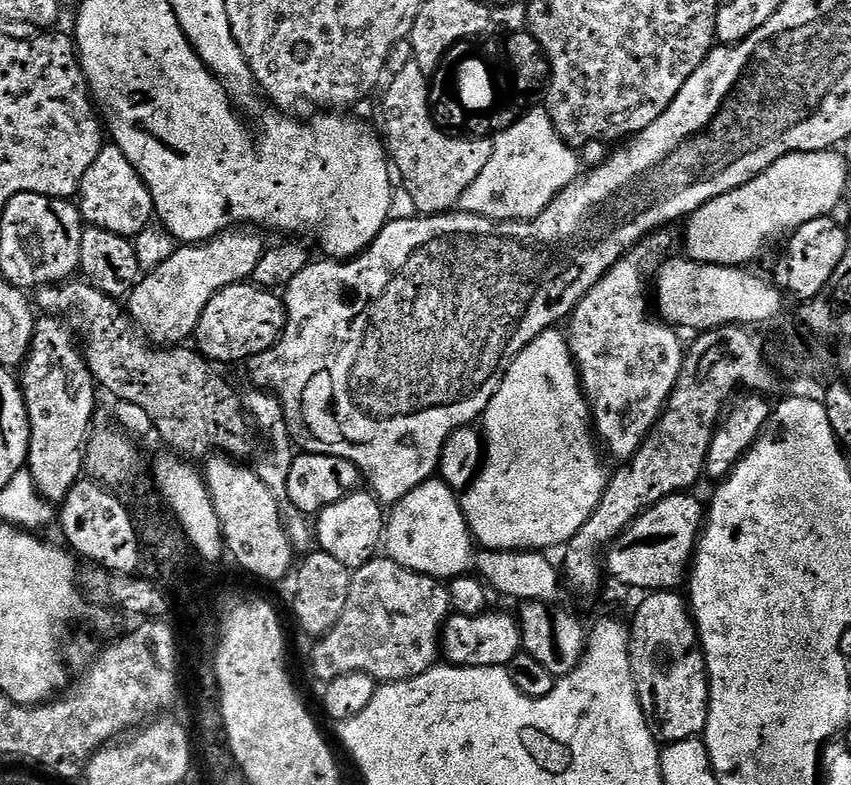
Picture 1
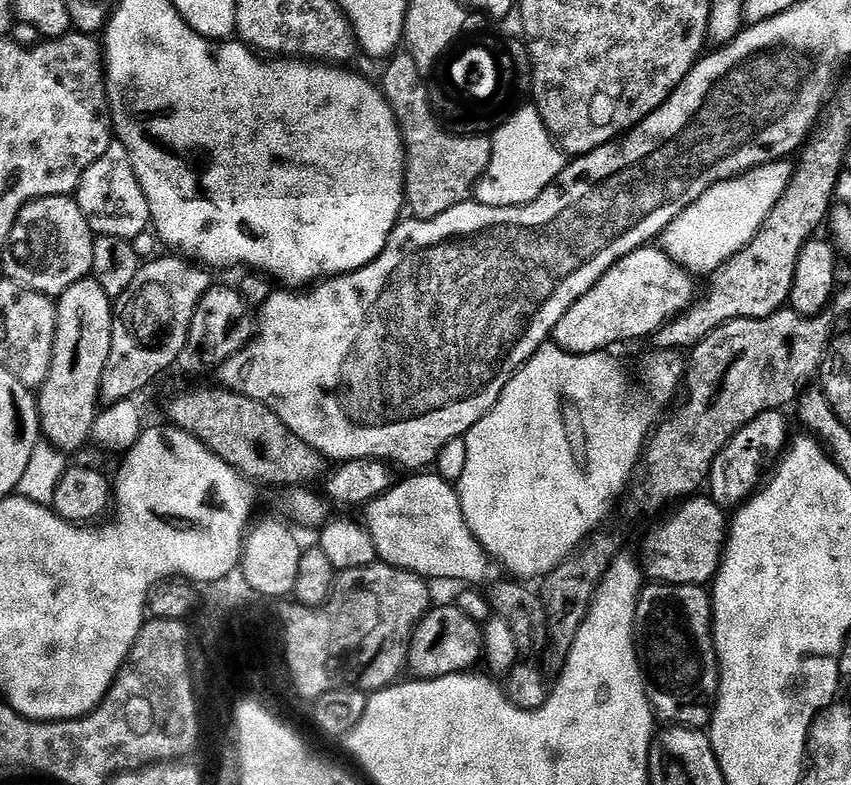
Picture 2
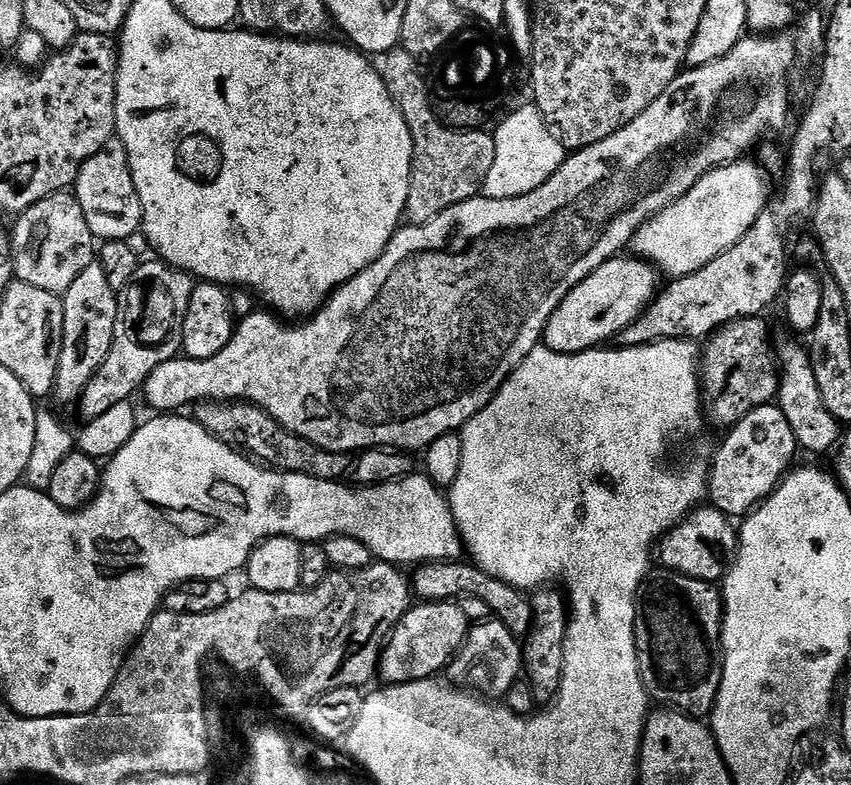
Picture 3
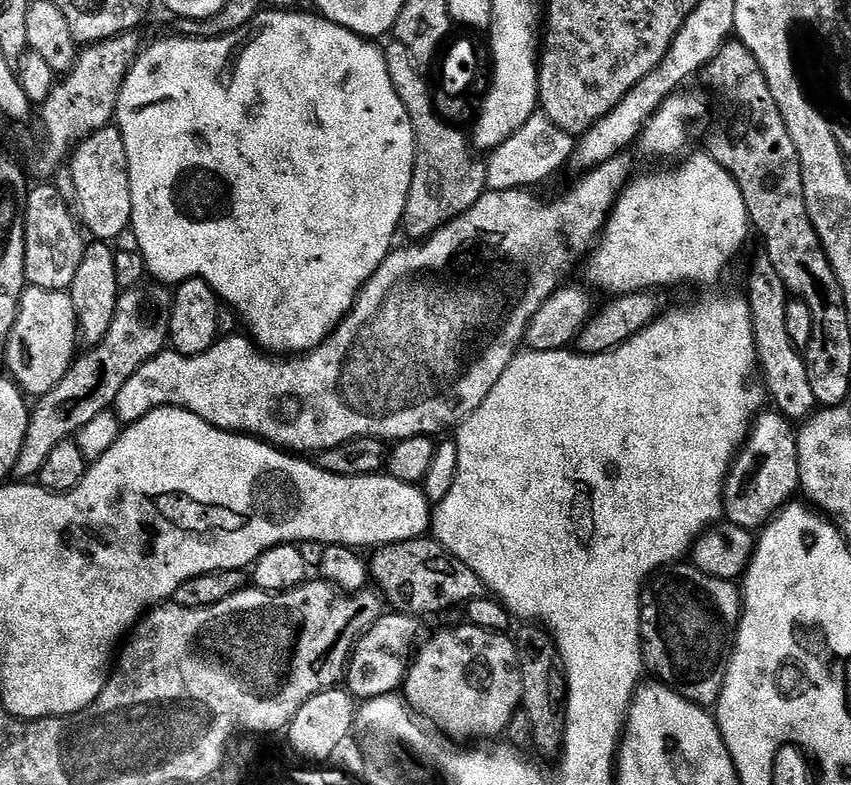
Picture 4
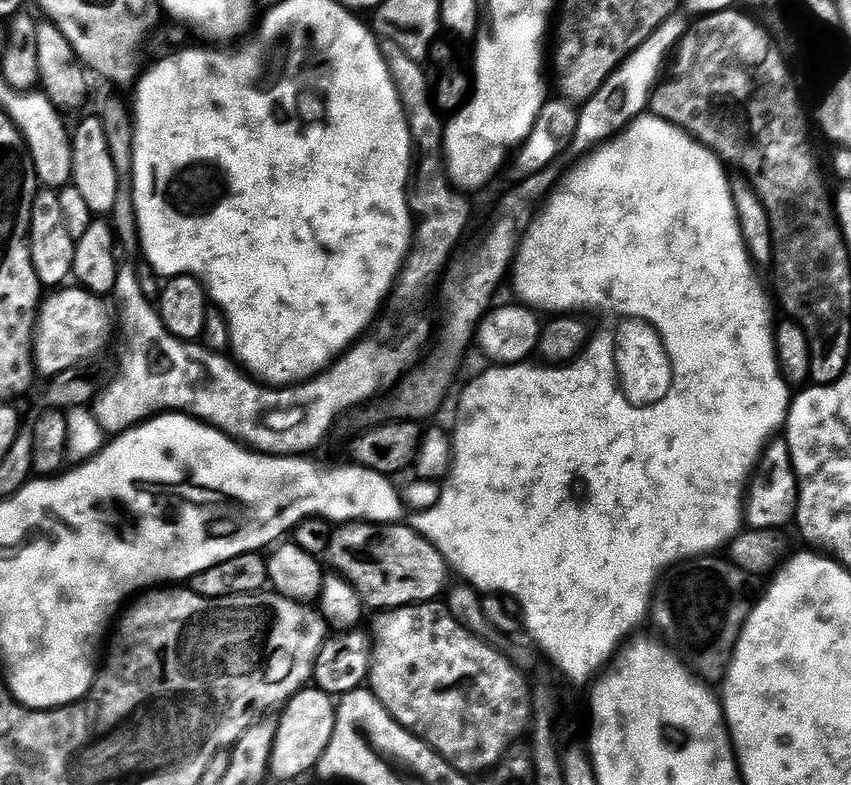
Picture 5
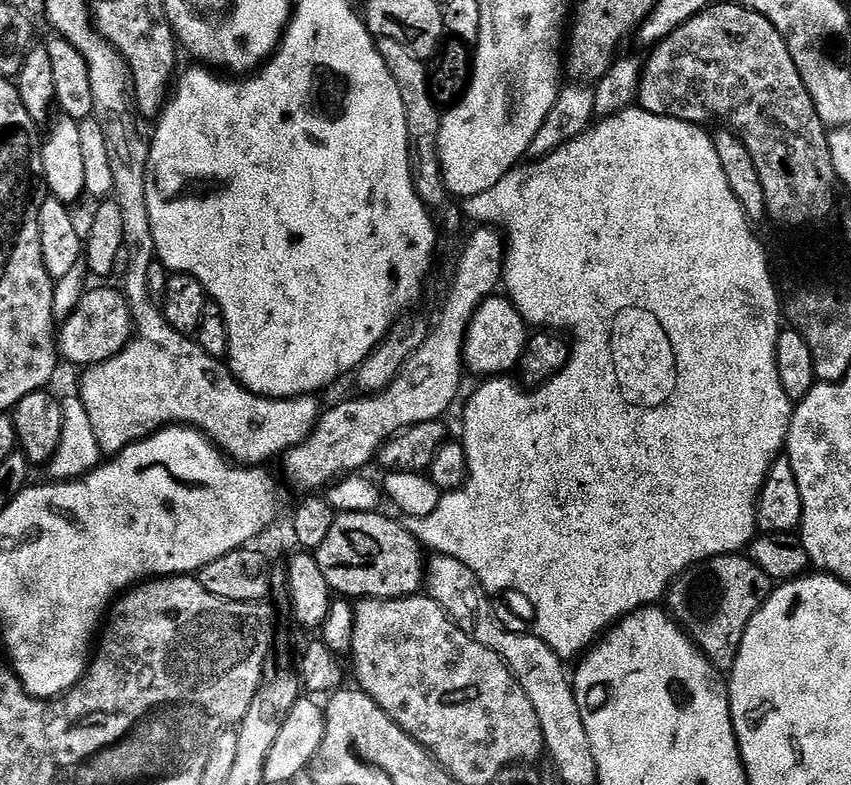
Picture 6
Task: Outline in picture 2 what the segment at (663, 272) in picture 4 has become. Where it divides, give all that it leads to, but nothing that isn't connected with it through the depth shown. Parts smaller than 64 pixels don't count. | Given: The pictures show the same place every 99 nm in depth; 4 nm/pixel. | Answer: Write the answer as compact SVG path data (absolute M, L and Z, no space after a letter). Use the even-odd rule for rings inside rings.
M791 159L772 160L706 190L702 198L695 200L690 207L682 210L682 214L678 214L678 218L674 218L674 222L670 222L662 234L663 251L675 264L681 264L693 274L715 272L731 256L738 254L738 250L745 248L754 234L758 234L770 210L778 198L782 198L786 186L792 180L793 171Z

